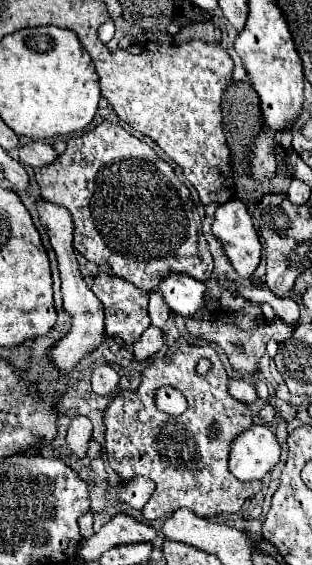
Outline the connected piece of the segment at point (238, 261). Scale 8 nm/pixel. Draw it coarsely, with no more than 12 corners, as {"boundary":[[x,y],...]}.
{"boundary":[[237,197],[217,207],[211,233],[249,279],[261,243]]}

